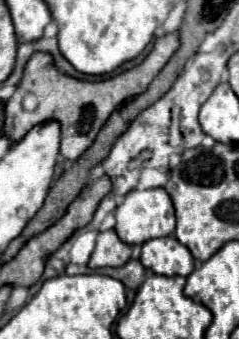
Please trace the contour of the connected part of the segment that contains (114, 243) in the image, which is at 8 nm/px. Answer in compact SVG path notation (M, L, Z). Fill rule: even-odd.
M115 229L109 231L101 231L97 233L97 245L95 251L91 255L89 267L97 269L97 267L121 267L131 259L133 247L123 243L119 239L119 235L115 233Z

